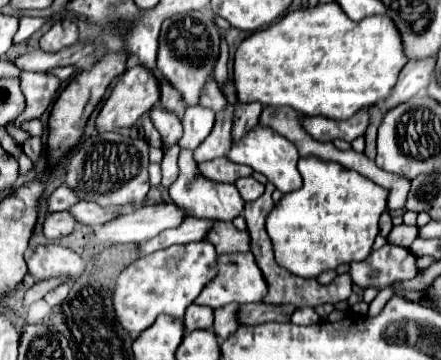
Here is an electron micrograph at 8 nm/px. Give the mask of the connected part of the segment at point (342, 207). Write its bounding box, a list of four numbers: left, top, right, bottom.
[267,157,387,279]

